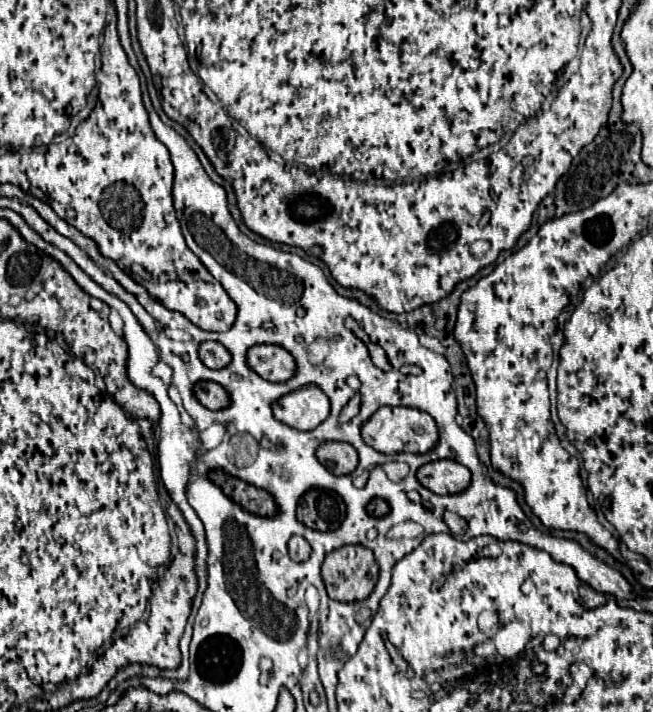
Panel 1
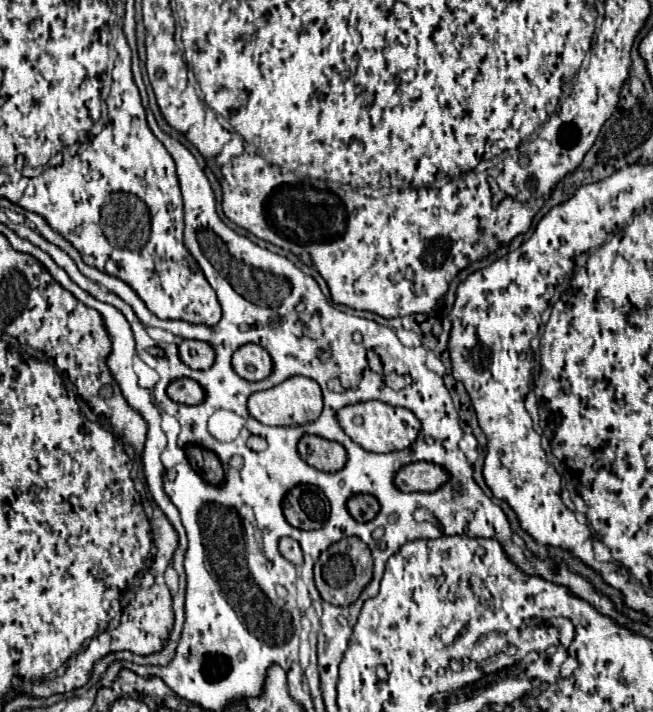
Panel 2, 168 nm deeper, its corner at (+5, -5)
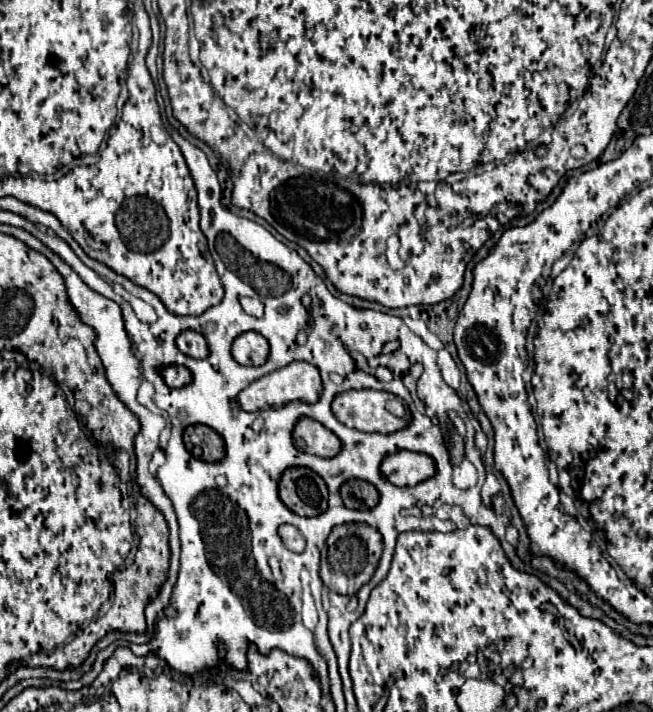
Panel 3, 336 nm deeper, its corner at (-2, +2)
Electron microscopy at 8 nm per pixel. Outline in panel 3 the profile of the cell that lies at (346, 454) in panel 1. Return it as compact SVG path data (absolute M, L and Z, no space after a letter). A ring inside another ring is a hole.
M299 417L295 423L293 443L299 451L319 457L333 457L341 449L341 441L327 427L309 417Z

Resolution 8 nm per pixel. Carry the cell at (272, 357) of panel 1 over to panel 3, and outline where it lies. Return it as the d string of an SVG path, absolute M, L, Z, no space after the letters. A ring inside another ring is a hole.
M247 331L233 341L231 353L241 365L263 365L269 355L269 343L257 331Z

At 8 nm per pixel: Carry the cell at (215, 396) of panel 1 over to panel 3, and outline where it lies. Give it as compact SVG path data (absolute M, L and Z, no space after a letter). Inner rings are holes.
M181 365L163 367L159 373L161 373L163 381L165 381L169 387L183 387L183 385L191 383L191 373L189 373L189 369L187 369L187 367L181 367Z

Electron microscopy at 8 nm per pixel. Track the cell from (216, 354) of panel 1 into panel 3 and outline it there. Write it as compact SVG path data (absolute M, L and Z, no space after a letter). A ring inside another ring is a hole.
M183 331L179 333L177 337L177 347L181 353L189 355L189 357L195 357L195 359L203 359L209 355L209 349L207 349L207 341L201 333L197 331Z

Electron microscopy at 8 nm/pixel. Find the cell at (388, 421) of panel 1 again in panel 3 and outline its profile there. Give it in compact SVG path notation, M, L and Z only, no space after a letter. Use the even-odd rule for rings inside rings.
M351 389L335 395L333 415L347 427L365 433L393 433L409 423L409 415L397 417L387 411L387 401L397 399L393 393L375 389Z

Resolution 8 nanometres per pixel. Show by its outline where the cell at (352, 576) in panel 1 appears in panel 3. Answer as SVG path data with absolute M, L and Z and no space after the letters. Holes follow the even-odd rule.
M345 523L335 525L327 539L327 563L321 563L321 579L339 595L355 595L375 573L383 551L381 533L367 523Z

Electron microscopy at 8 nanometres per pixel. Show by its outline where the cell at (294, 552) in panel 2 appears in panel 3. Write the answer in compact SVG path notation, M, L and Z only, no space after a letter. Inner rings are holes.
M281 525L281 527L279 527L279 537L281 537L283 545L285 545L289 551L301 553L301 551L305 549L305 539L303 539L303 535L299 533L299 529L295 529L295 525Z

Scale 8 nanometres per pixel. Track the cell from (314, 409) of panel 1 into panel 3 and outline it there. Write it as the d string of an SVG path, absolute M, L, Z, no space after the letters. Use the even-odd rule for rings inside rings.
M297 361L297 363L285 365L281 369L275 369L263 377L259 377L251 385L247 385L247 389L239 391L239 397L235 397L235 403L241 411L261 411L261 409L281 407L281 405L285 405L289 401L297 401L297 399L305 401L305 403L315 403L319 399L319 393L321 393L319 369L313 367L311 363Z

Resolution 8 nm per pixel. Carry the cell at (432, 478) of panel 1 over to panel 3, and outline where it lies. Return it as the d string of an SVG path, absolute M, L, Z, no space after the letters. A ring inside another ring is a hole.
M403 449L383 459L381 475L389 483L399 485L399 487L417 485L435 475L435 463L425 453L413 453L413 451Z

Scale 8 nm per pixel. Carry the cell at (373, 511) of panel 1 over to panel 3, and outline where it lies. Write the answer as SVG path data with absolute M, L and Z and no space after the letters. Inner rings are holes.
M351 479L345 481L339 489L343 505L349 509L371 509L379 503L379 493L377 489L363 481L363 479Z

